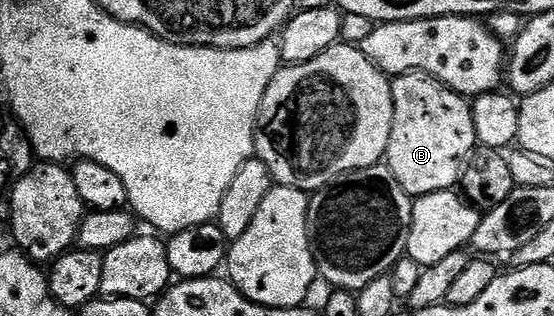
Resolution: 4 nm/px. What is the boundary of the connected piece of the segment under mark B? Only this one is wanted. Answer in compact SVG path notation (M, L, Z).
M421 73L397 76L390 88L394 112L384 163L392 177L411 197L457 188L478 143L471 104L440 80Z

